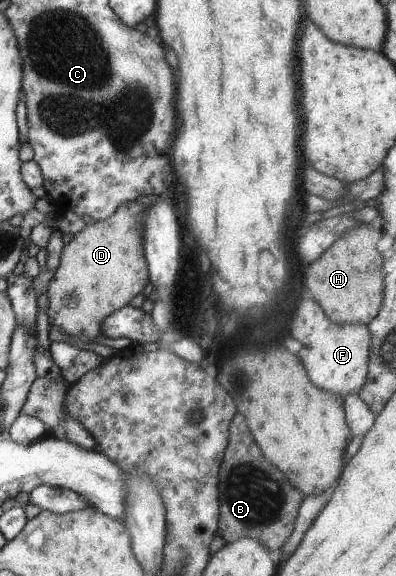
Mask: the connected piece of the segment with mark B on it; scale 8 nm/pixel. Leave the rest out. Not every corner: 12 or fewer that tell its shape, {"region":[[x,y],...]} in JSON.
{"region":[[233,415],[217,473],[225,543],[276,554],[302,495]]}

